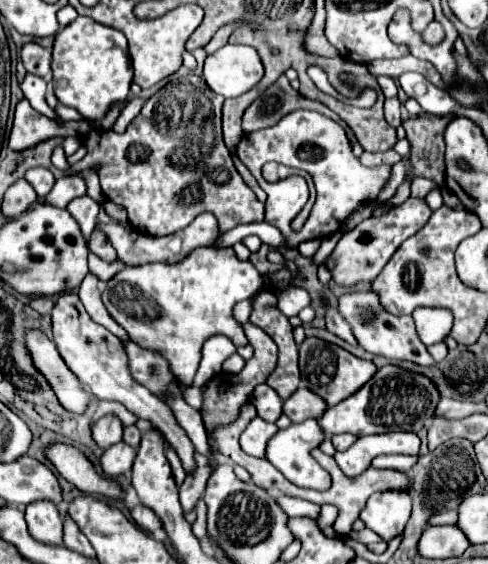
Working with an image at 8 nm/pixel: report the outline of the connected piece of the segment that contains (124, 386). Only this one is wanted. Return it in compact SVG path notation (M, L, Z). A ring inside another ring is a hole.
M73 292L61 294L57 298L55 308L51 312L51 318L53 318L53 342L55 342L61 358L69 366L69 370L73 370L73 374L79 378L79 382L91 394L95 394L99 400L117 400L117 402L125 404L131 412L135 412L139 418L151 420L153 426L157 430L161 430L165 434L165 438L169 440L169 444L175 448L185 472L191 474L197 468L193 442L189 440L187 432L179 426L173 410L163 400L159 400L155 394L149 394L149 390L143 388L131 376L123 342L117 336L113 336L109 330L105 330L103 326L95 324L89 318L87 310L83 308L79 296Z

